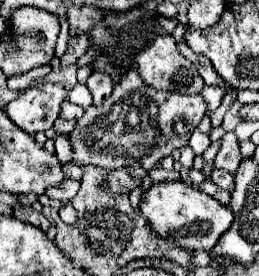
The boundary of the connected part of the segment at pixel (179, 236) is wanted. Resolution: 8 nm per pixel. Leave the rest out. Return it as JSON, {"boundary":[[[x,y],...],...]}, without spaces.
{"boundary":[[[182,180],[152,184],[148,192],[142,194],[140,212],[146,220],[156,220],[156,226],[162,226],[162,232],[166,232],[168,242],[186,250],[212,250],[220,234],[226,232],[234,220],[232,210],[228,206],[222,206],[208,194]]]}

